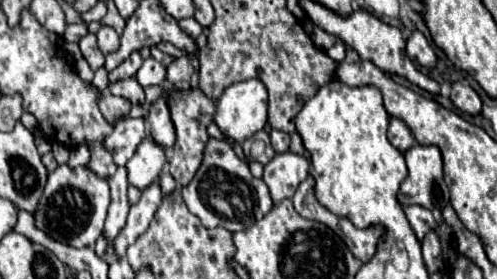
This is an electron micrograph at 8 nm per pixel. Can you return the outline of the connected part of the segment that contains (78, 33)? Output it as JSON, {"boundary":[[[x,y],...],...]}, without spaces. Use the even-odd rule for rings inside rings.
{"boundary":[[[77,23],[77,25],[67,25],[67,31],[63,35],[63,41],[67,43],[77,43],[79,37],[83,37],[83,33],[87,33],[87,27],[83,23]]]}

